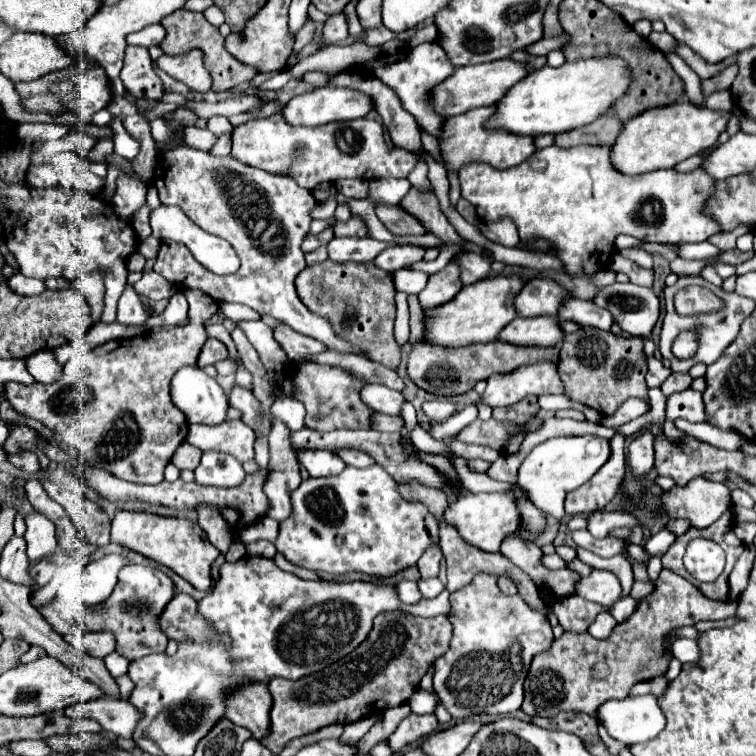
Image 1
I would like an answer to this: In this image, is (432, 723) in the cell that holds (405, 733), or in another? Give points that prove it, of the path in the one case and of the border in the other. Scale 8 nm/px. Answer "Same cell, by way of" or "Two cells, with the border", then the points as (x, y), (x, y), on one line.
Same cell, by way of (418, 730)

